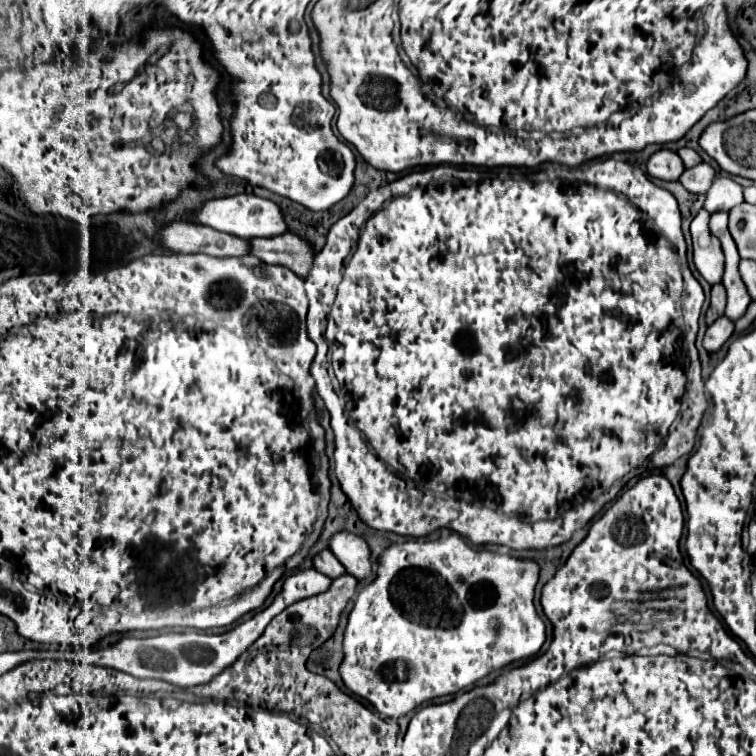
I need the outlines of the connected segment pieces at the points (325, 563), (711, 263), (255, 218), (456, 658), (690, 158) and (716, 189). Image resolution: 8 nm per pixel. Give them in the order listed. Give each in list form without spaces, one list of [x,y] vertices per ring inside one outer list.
[[[322,550],[320,554],[314,556],[314,568],[332,580],[346,574],[346,568],[336,560],[336,556],[330,550]]]
[[[700,210],[698,216],[692,220],[692,246],[694,246],[694,264],[702,278],[710,284],[722,282],[724,272],[724,254],[720,240],[708,228],[710,214]]]
[[[238,194],[238,196],[230,196],[230,198],[218,198],[218,200],[208,200],[204,202],[202,210],[196,212],[192,216],[192,220],[212,226],[220,232],[228,232],[234,236],[240,236],[244,240],[252,240],[252,238],[264,238],[264,236],[278,236],[284,234],[288,230],[282,210],[278,204],[274,204],[272,200],[264,200],[252,194]]]
[[[452,532],[448,538],[442,538],[436,542],[410,540],[400,546],[390,546],[378,560],[376,580],[370,582],[364,590],[360,590],[360,594],[354,602],[354,608],[348,616],[348,626],[344,632],[344,660],[340,664],[340,674],[342,674],[346,688],[352,694],[368,700],[378,712],[386,714],[388,718],[400,718],[400,716],[406,716],[408,712],[412,712],[414,708],[418,708],[422,702],[466,690],[468,686],[472,686],[476,680],[482,680],[490,672],[500,670],[502,666],[508,666],[510,662],[524,660],[524,658],[538,654],[538,650],[542,648],[542,644],[546,640],[546,626],[538,618],[534,602],[532,602],[534,586],[538,582],[538,570],[540,570],[538,564],[532,560],[518,560],[508,554],[494,554],[494,552],[486,552],[486,550],[476,550],[476,548],[468,546],[464,542],[464,538],[455,532]]]
[[[680,148],[680,150],[678,150],[678,156],[684,160],[684,166],[686,166],[686,168],[692,168],[692,166],[696,166],[696,164],[702,162],[700,154],[698,154],[696,150],[692,150],[692,148]]]
[[[716,178],[712,188],[706,192],[704,208],[710,214],[728,212],[742,202],[744,202],[744,196],[742,196],[742,186],[738,182],[734,182],[732,178]]]

